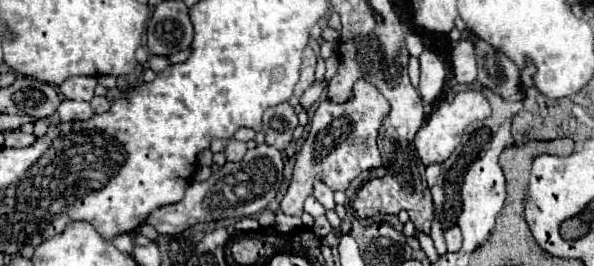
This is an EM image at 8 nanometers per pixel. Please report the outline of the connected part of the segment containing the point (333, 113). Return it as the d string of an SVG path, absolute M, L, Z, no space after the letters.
M364 78L358 82L360 84L354 84L354 94L348 102L336 104L332 100L322 100L316 114L312 116L310 134L296 158L288 192L280 202L284 214L302 216L304 198L312 194L314 180L326 182L332 190L346 190L362 170L372 170L382 164L376 138L386 114L390 112L390 104L374 84L366 82Z

